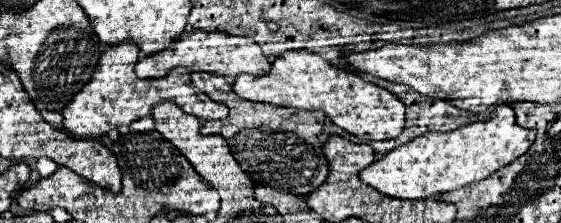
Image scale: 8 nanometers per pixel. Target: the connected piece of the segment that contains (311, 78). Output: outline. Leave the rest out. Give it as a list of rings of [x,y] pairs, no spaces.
[[[308,50],[284,52],[274,60],[272,70],[268,74],[240,74],[232,88],[240,98],[252,102],[322,110],[328,118],[332,118],[334,124],[364,140],[396,138],[404,130],[404,104],[394,94],[390,94],[386,88],[370,84],[352,70],[322,62],[322,56],[312,54]]]

